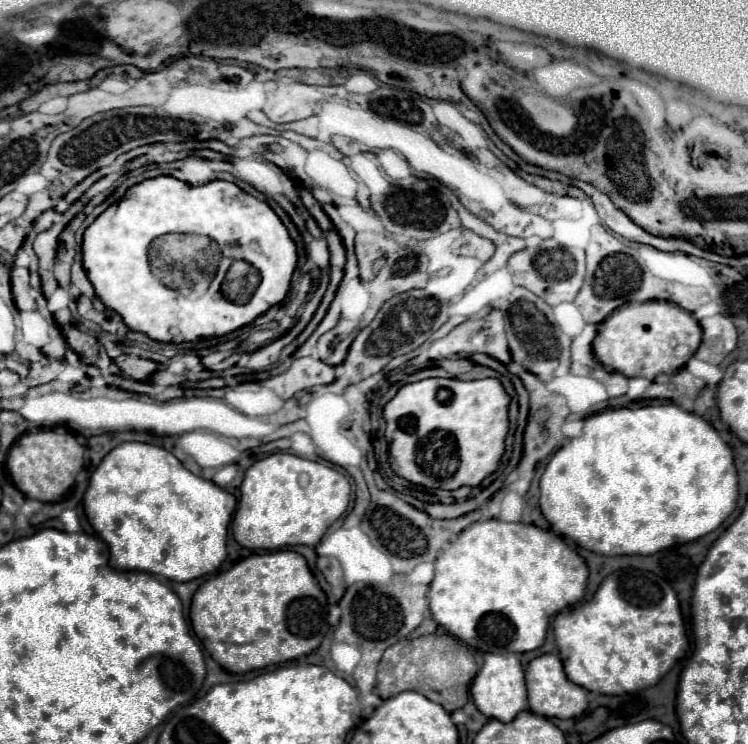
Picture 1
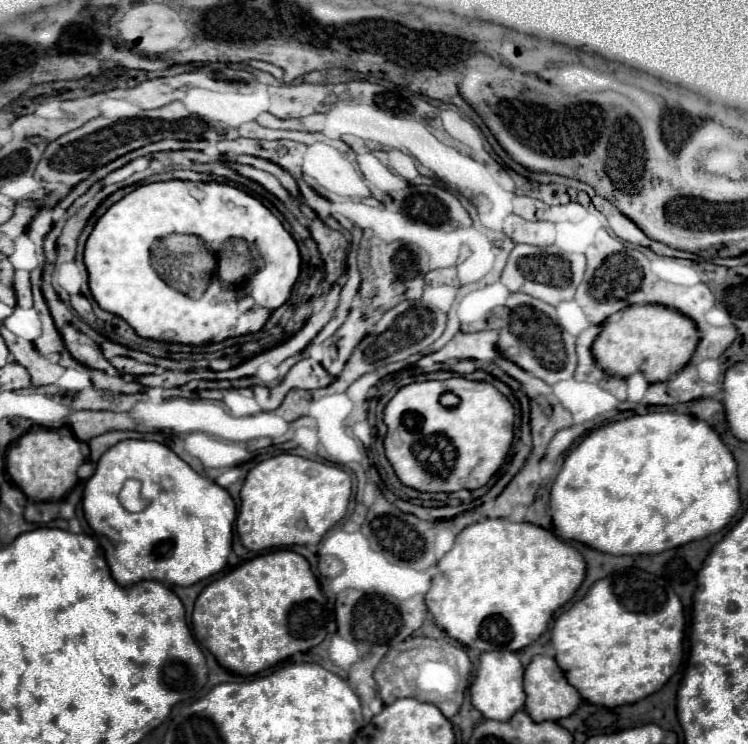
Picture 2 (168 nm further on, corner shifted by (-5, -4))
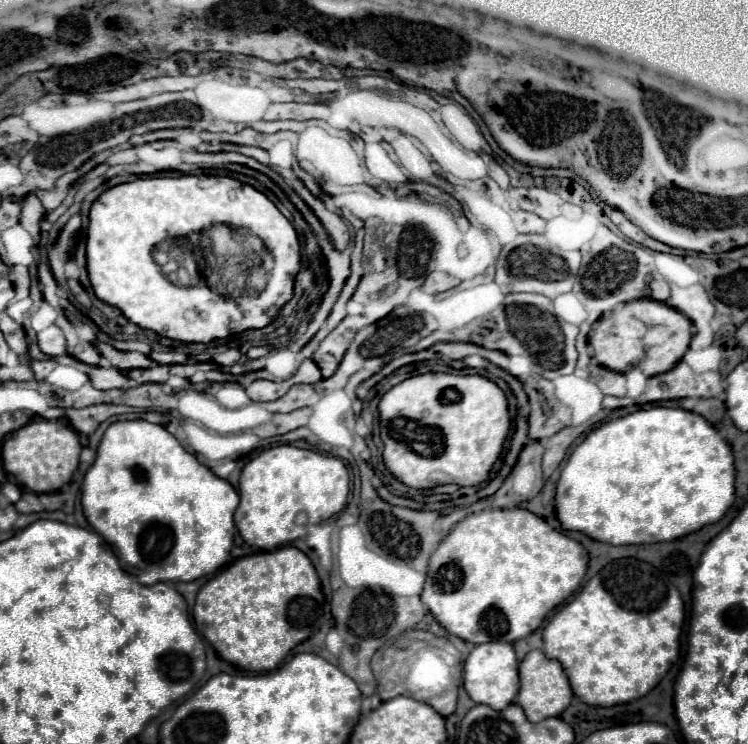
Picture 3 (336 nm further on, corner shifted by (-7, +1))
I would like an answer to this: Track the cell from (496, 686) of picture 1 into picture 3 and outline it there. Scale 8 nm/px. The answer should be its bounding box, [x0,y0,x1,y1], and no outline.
[464,641,520,709]

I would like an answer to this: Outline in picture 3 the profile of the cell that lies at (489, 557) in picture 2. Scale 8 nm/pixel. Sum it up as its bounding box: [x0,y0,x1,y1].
[420,507,586,645]

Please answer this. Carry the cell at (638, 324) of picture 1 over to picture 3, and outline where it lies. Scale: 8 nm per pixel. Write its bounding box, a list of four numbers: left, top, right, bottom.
[590,299,692,377]

